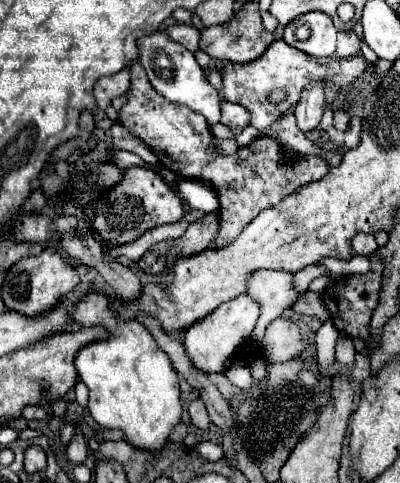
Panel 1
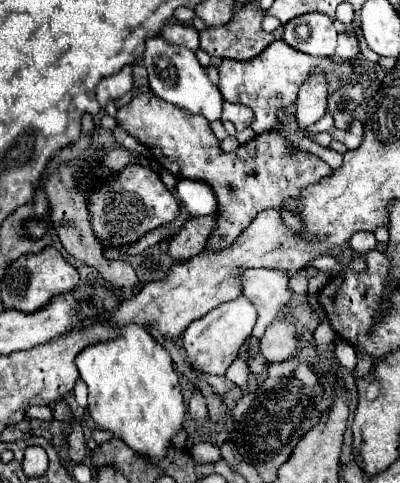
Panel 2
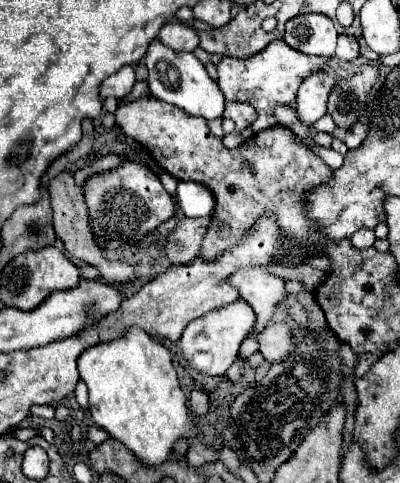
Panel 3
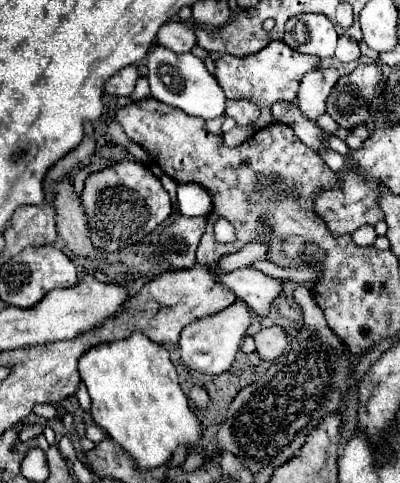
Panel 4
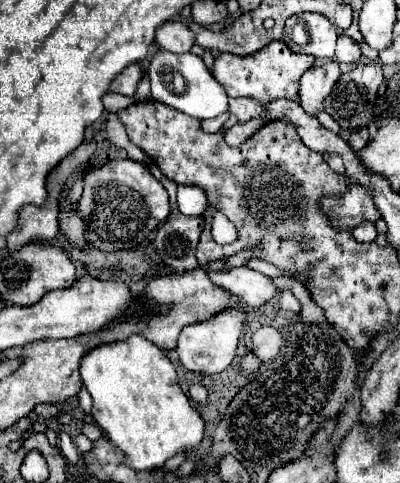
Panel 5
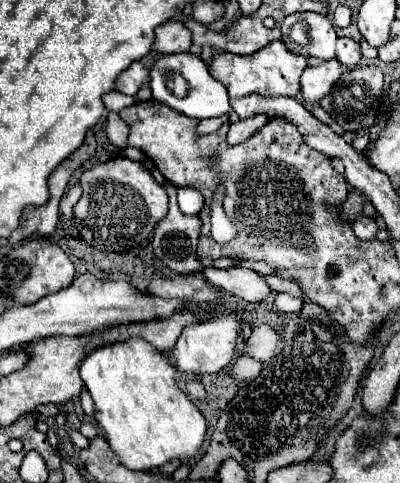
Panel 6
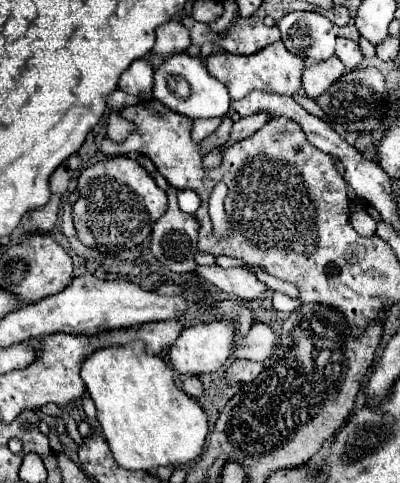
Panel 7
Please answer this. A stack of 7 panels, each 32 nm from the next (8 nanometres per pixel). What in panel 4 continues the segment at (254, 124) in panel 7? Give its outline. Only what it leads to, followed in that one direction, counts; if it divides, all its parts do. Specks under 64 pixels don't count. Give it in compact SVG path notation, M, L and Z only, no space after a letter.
M252 122L252 124L246 124L244 128L234 126L230 132L224 134L224 142L226 142L226 146L240 146L240 144L242 144L246 138L250 138L254 132L256 132L254 122Z

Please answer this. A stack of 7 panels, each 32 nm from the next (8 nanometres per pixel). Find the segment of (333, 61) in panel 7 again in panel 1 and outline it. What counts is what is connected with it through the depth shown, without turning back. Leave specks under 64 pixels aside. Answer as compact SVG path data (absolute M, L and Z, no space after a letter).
M316 80L304 92L300 94L300 100L296 104L294 116L298 120L298 128L302 132L310 132L318 126L322 114L326 108L326 98L324 98L324 82Z

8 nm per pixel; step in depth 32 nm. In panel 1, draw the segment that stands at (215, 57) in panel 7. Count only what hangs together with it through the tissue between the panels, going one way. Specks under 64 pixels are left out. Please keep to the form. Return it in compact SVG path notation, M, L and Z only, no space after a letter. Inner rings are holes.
M276 40L272 42L264 56L248 62L248 64L224 64L224 68L220 70L222 74L222 96L228 102L234 104L242 104L244 108L250 110L250 124L262 134L270 128L270 124L274 120L278 120L282 114L286 114L300 98L300 92L306 84L310 84L312 80L332 80L336 82L338 88L344 88L346 84L352 86L366 70L366 60L362 56L354 56L348 60L334 60L334 58L314 58L310 54L304 54L292 46L288 46L284 40ZM274 90L284 90L286 92L286 100L284 102L268 102L270 100L270 92Z

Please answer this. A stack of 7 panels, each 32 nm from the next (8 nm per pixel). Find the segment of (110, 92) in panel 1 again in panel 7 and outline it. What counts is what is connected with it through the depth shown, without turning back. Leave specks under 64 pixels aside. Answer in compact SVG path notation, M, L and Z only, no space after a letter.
M138 58L130 64L130 68L120 76L120 90L128 94L146 94L152 98L154 92L154 68L146 58Z

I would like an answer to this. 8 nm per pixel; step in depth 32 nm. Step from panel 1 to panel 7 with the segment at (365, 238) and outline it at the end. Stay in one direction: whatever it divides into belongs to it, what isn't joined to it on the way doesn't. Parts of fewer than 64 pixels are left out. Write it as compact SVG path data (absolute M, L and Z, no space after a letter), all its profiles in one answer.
M350 200L350 224L362 236L372 236L372 232L376 232L376 220L364 210L362 204L358 204L358 200Z

